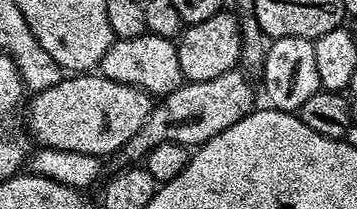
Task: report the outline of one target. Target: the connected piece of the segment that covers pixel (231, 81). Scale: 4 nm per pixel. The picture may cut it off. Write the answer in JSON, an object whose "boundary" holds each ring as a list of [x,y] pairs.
{"boundary":[[[236,68],[232,71],[224,71],[224,75],[216,75],[216,79],[186,81],[176,91],[172,91],[155,104],[153,111],[150,112],[144,123],[144,127],[140,127],[140,131],[136,131],[136,135],[132,135],[132,139],[125,147],[125,152],[142,159],[145,158],[152,147],[156,147],[160,143],[171,141],[187,147],[197,147],[203,145],[208,139],[220,135],[220,131],[228,131],[228,127],[232,127],[232,123],[247,117],[256,105],[256,102],[254,102],[255,82],[253,85],[242,73],[246,74],[241,68]]]}

